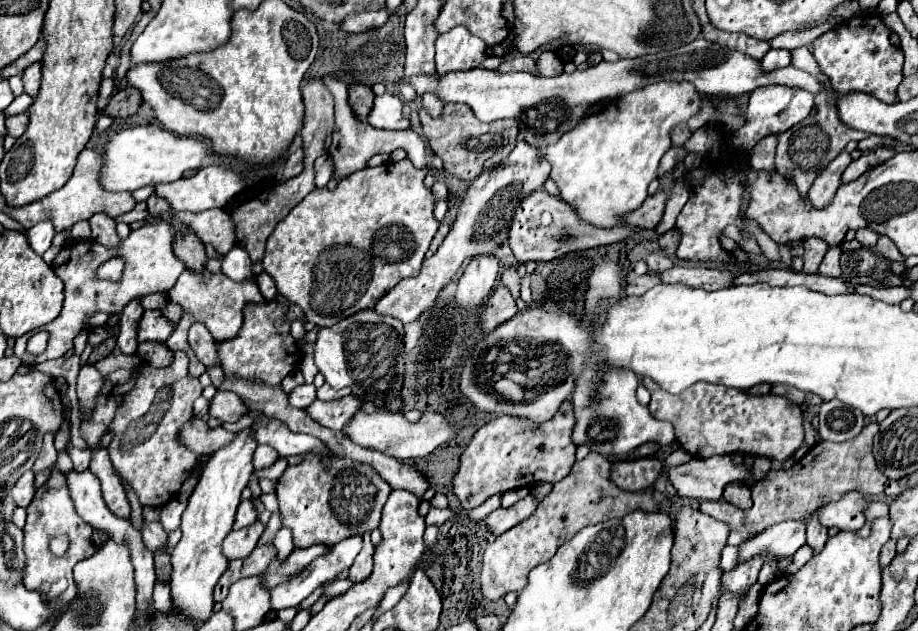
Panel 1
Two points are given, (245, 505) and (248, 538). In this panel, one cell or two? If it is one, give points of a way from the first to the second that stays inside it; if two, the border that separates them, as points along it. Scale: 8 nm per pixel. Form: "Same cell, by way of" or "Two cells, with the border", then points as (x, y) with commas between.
Two cells, with the border (233, 529), (236, 531), (244, 528), (249, 528), (258, 521)

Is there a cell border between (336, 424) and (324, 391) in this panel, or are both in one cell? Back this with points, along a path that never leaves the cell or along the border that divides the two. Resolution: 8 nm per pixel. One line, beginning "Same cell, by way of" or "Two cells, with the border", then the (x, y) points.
Two cells, with the border (317, 399), (323, 401), (337, 400), (352, 393)

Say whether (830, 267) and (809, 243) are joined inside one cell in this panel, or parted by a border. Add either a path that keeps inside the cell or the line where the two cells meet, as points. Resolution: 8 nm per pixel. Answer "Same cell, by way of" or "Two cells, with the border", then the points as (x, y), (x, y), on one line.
Two cells, with the border (818, 273), (819, 265), (822, 263), (823, 257), (826, 255), (829, 245)

